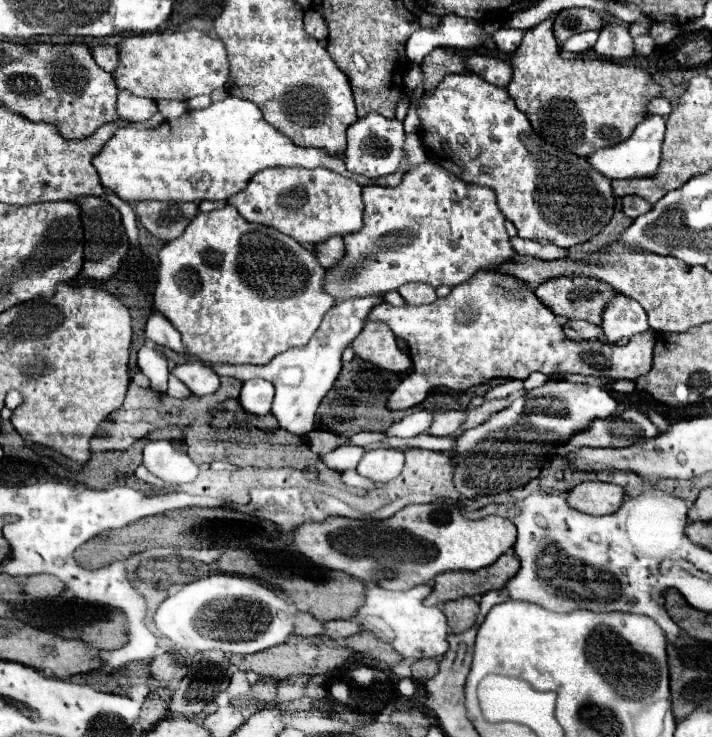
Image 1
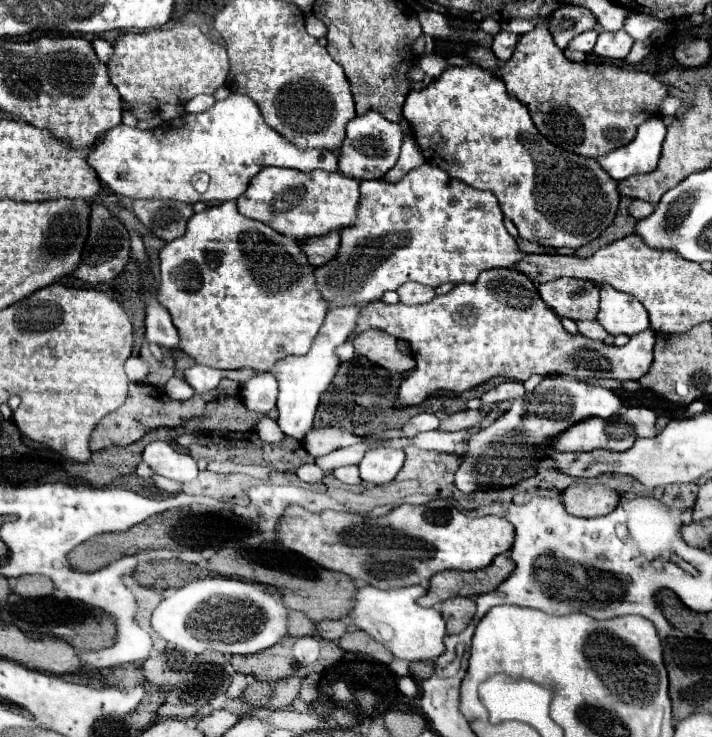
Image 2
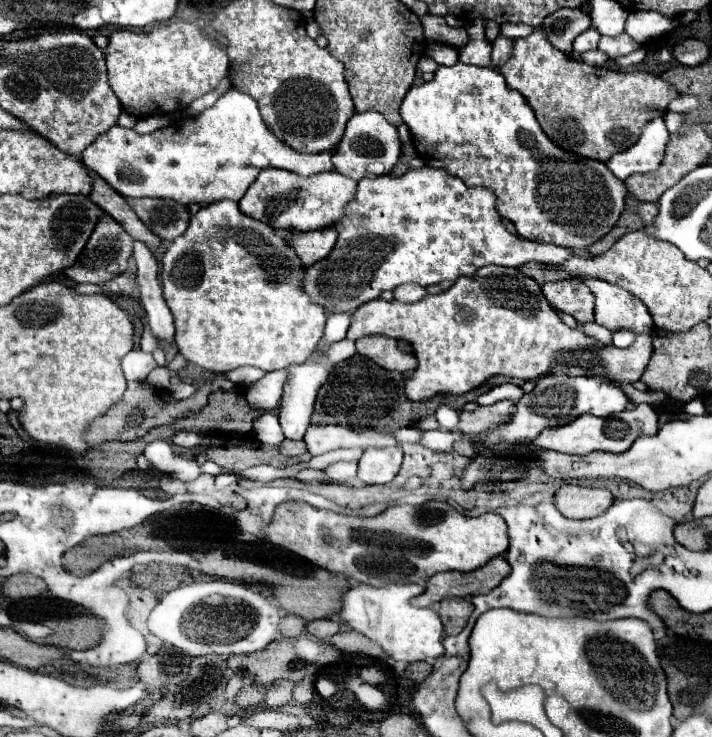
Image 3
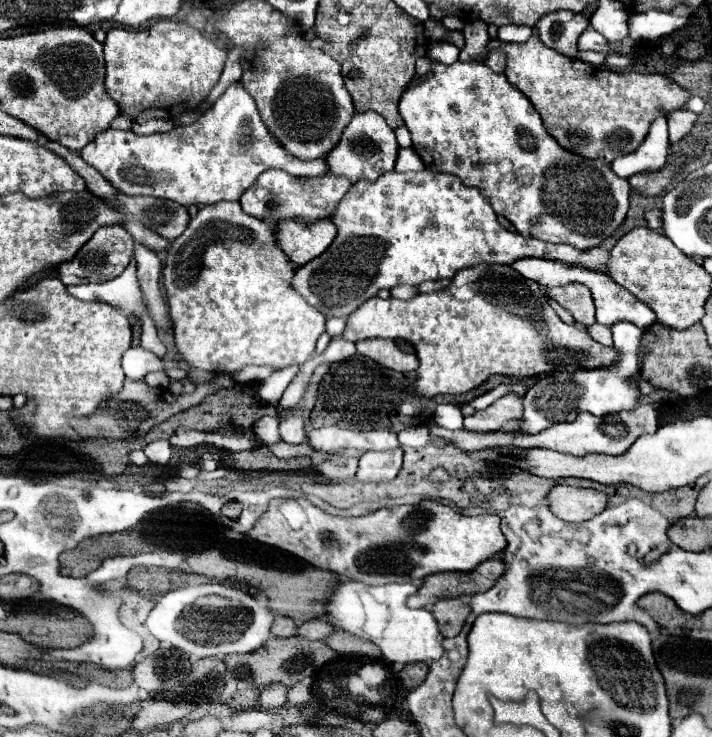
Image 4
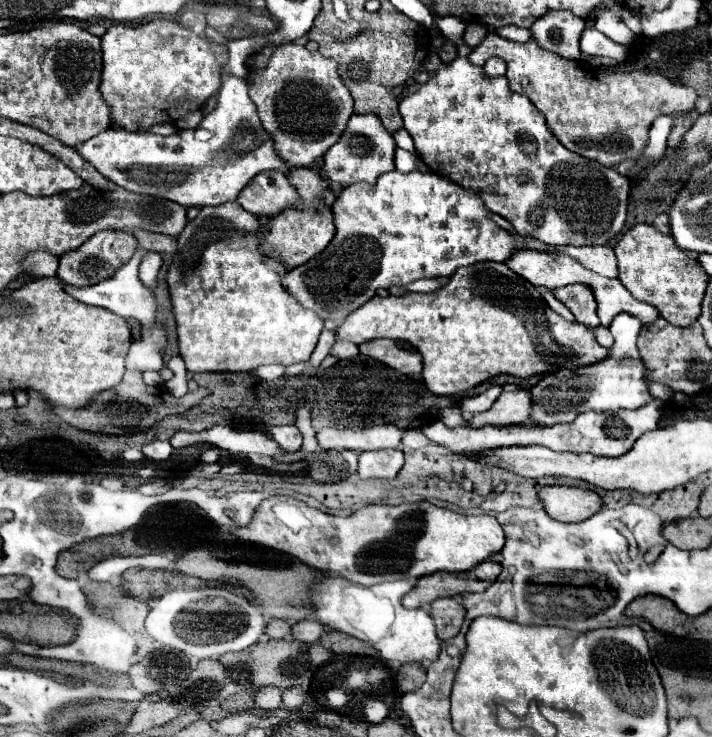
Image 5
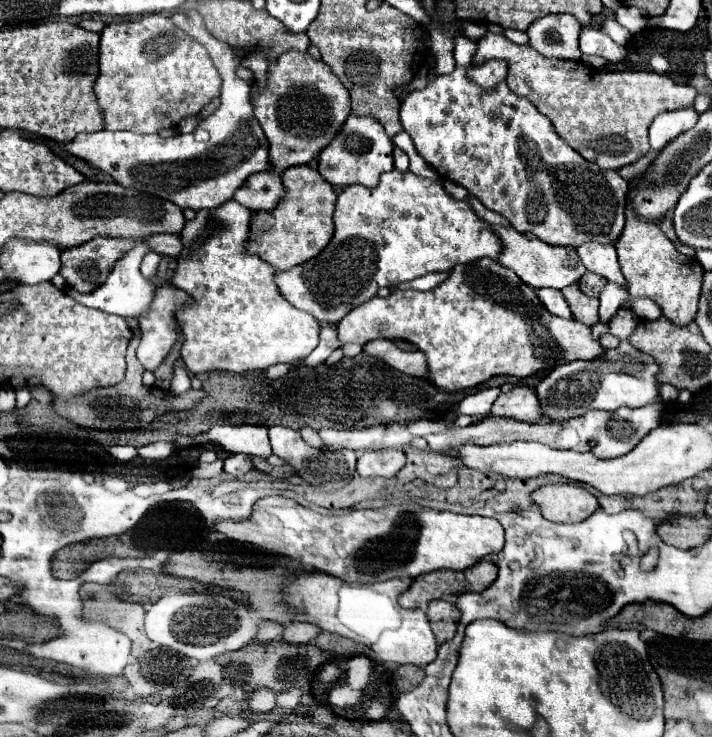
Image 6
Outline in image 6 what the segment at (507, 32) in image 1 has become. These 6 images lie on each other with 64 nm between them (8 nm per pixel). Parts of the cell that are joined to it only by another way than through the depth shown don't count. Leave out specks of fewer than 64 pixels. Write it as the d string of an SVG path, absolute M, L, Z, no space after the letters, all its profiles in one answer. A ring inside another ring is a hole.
M486 60L480 66L472 64L468 76L474 82L478 82L482 88L490 90L490 88L494 88L498 82L502 82L506 78L506 72L508 72L508 64L504 60Z

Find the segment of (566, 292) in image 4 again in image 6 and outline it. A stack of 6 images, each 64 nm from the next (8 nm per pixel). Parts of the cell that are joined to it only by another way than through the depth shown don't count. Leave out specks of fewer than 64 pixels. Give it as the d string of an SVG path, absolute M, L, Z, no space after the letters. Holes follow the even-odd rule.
M572 284L572 286L566 286L560 290L564 300L568 302L570 310L572 310L572 316L580 322L584 322L586 326L594 326L598 320L598 300L596 298L590 298L586 296L578 284Z

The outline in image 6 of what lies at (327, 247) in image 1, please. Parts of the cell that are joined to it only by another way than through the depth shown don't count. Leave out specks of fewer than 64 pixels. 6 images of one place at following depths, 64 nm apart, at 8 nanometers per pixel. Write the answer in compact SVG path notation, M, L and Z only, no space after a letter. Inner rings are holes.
M294 166L282 172L282 182L288 190L288 196L272 212L258 212L252 218L248 252L260 256L264 262L272 264L278 270L288 270L298 266L316 254L320 254L334 234L332 212L336 204L336 192L320 176L316 168Z

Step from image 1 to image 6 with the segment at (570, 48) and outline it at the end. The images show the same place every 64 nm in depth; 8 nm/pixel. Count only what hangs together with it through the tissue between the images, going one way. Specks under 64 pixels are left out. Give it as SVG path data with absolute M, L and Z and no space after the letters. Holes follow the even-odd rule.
M590 26L582 28L582 32L580 32L580 50L582 50L582 54L602 56L610 62L620 62L626 56L626 52L622 52L622 48L610 36L606 36L602 30L590 28Z

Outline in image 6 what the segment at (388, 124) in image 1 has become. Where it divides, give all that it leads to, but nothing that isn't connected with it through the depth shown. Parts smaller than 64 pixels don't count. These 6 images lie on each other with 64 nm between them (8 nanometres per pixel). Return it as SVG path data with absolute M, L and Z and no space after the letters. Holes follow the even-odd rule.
M350 114L342 130L336 134L336 138L324 148L324 152L320 152L318 172L334 186L364 184L368 188L374 188L378 184L380 174L394 168L392 150L394 150L394 144L384 132L384 128L378 124L378 120L370 116L362 118L362 116Z

